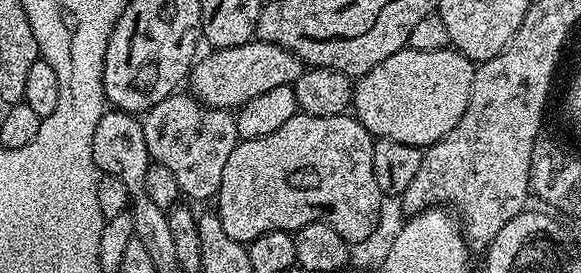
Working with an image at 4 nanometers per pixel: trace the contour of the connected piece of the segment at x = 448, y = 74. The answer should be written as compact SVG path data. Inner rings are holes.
M453 49L436 53L397 51L354 83L353 114L377 138L404 141L404 145L425 149L440 141L460 121L472 93L474 68L475 64L468 57Z

